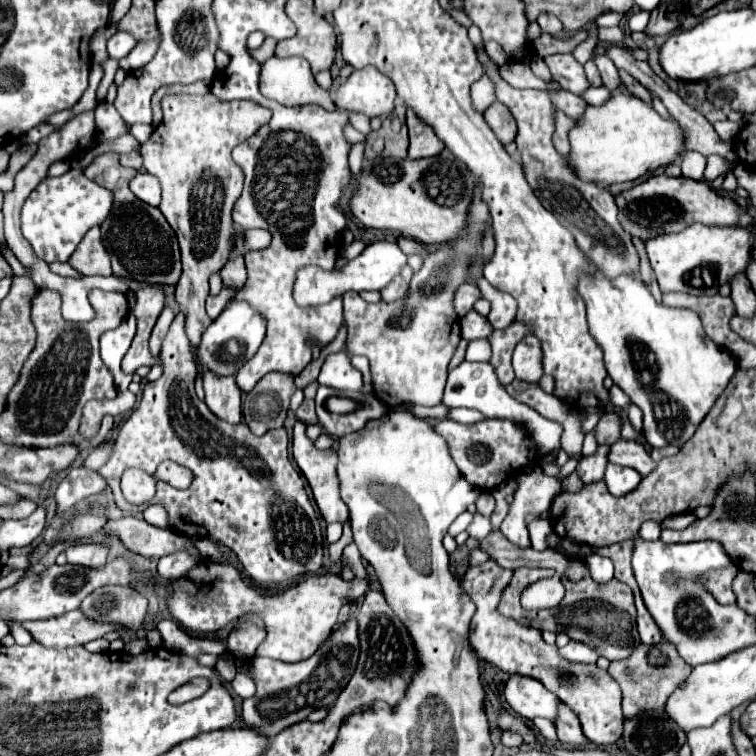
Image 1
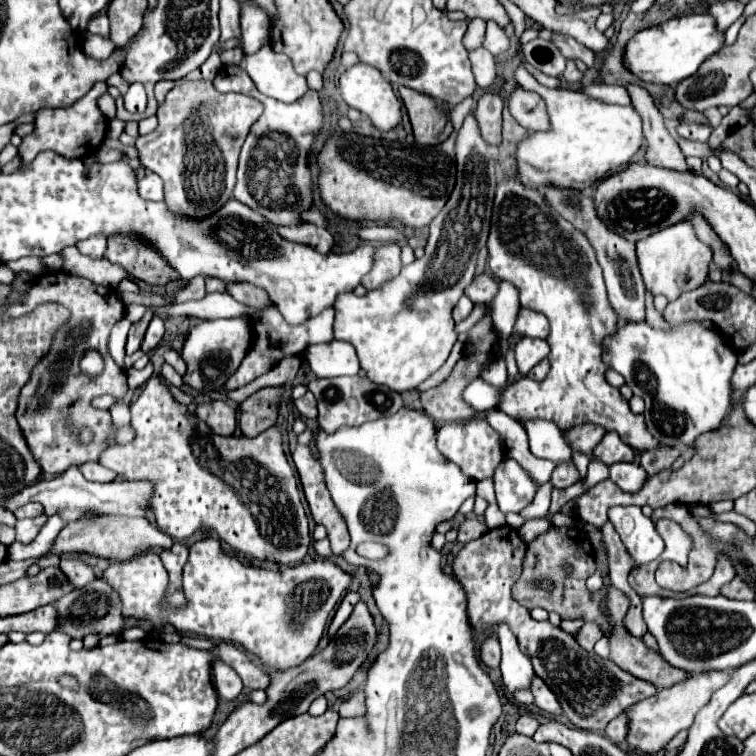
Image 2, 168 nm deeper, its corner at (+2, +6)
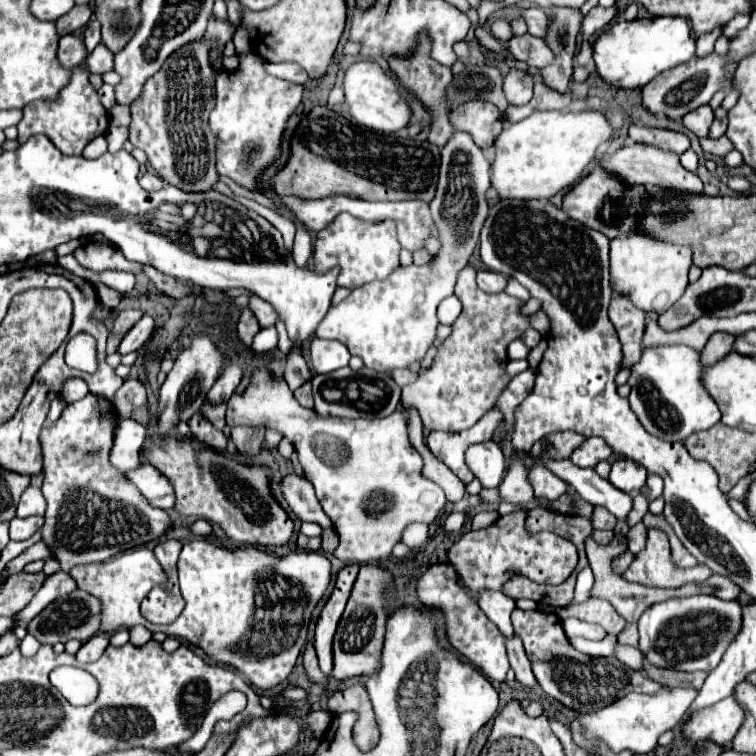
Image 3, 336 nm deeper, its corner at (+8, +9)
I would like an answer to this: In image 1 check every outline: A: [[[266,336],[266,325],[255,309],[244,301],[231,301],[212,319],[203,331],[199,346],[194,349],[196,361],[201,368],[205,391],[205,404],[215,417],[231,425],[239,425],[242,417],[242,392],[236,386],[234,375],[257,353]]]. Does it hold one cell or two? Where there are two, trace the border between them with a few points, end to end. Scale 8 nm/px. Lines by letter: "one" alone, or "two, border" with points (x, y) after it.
A: two, border (201, 370), (208, 370), (219, 376), (233, 376)

